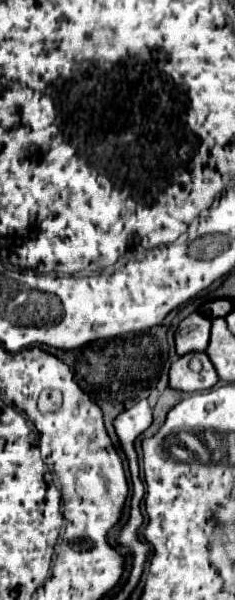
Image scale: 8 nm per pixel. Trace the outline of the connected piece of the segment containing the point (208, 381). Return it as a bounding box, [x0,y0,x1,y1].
[169,353,219,391]

